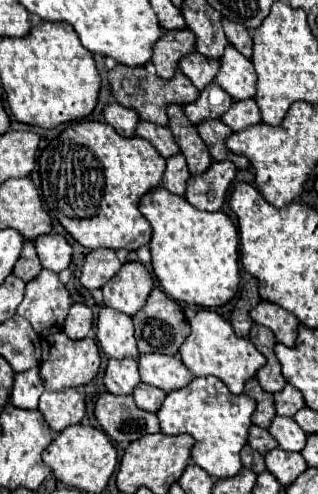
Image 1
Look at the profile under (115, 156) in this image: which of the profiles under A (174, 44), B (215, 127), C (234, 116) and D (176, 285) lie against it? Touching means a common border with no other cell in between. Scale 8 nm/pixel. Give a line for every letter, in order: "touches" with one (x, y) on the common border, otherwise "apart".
A: apart
B: apart
C: apart
D: touches (144, 215)

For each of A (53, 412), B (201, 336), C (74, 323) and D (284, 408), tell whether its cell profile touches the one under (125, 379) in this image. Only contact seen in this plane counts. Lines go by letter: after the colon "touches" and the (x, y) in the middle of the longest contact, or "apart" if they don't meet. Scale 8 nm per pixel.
A: apart
B: apart
C: apart
D: apart

